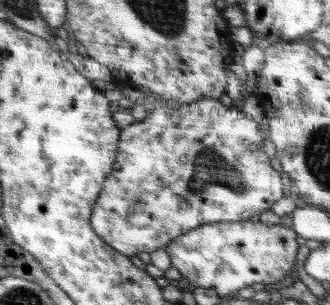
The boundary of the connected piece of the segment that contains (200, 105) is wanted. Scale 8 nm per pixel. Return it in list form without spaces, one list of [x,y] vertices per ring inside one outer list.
[[[201,97],[188,105],[172,107],[156,101],[156,108],[140,122],[123,128],[112,171],[92,208],[94,233],[124,255],[166,247],[182,234],[208,223],[236,222],[259,215],[286,194],[282,172],[264,153],[258,124],[240,104],[224,106],[219,99]]]

